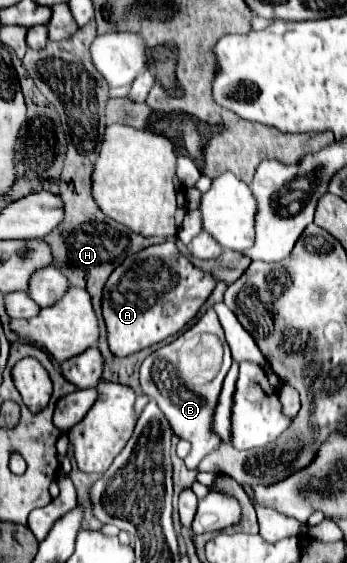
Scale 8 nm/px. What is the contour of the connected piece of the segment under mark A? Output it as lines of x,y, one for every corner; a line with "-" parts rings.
172,240
148,246
136,256
122,260
102,290
102,318
106,324
108,348
114,356
130,356
178,334
200,310
216,280
194,268
178,254

